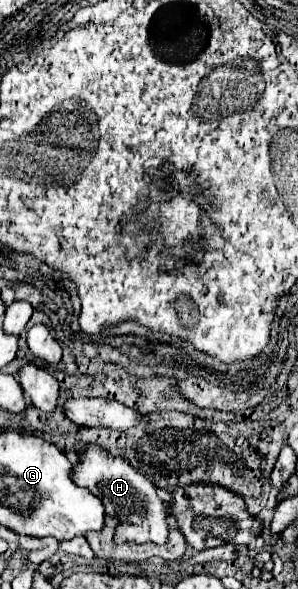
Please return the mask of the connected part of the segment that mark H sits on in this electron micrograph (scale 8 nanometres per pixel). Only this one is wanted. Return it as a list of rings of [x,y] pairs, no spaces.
[[[87,443],[87,447],[77,453],[77,463],[73,465],[73,481],[79,487],[93,491],[93,495],[101,499],[105,511],[121,519],[121,525],[115,533],[117,543],[153,541],[157,545],[163,545],[167,541],[167,505],[157,497],[153,483],[149,483],[145,475],[133,471],[133,467],[119,455],[111,455],[109,451]]]

